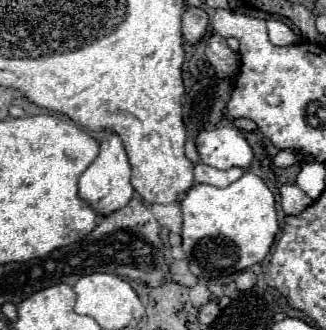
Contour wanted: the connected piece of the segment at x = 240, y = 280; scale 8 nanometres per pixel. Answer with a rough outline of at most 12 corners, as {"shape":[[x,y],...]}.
{"shape":[[242,270],[236,276],[238,290],[250,290],[256,284],[252,270]]}

